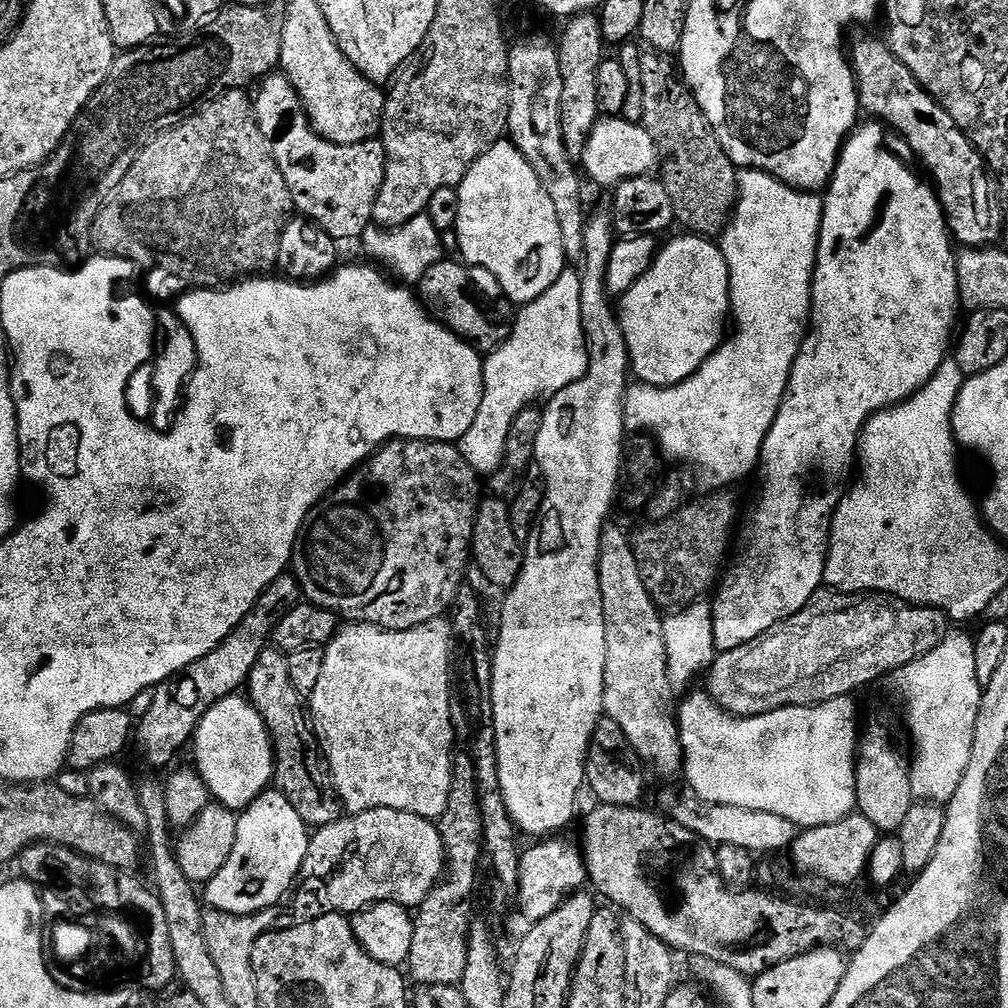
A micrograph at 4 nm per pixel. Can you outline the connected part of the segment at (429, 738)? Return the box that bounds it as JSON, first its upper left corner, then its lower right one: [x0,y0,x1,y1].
[310,619,456,822]

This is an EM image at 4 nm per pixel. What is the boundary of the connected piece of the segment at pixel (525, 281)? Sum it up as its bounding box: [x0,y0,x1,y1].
[455,138,566,306]

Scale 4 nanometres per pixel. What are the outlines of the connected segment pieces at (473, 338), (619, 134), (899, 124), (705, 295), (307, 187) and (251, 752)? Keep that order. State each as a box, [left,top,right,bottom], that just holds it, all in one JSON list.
[[418,258,513,352],[582,118,658,190],[850,36,1004,248],[618,234,732,388],[255,74,388,242],[194,695,274,810]]

